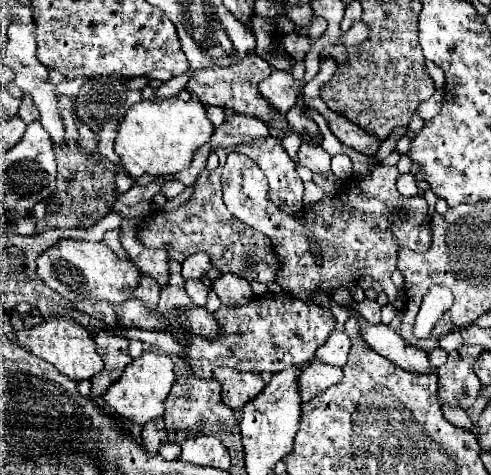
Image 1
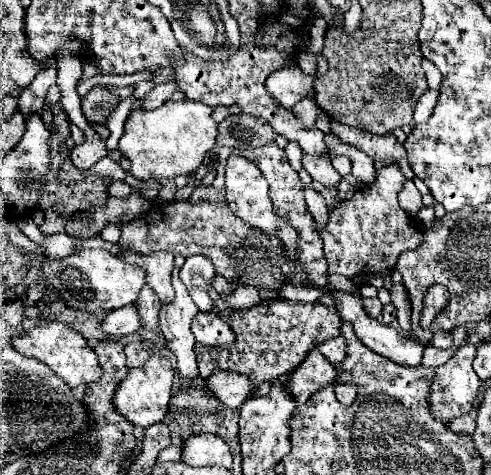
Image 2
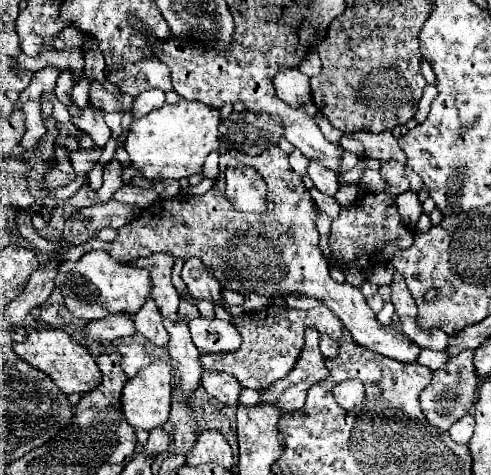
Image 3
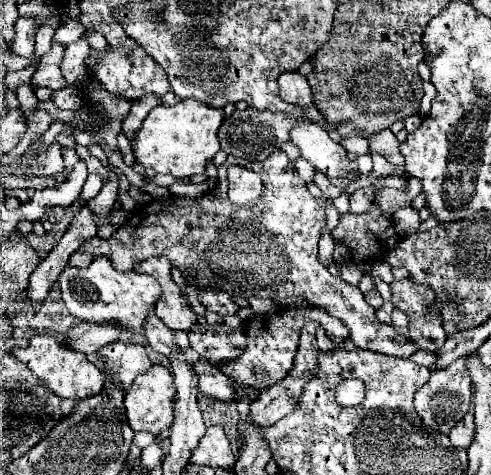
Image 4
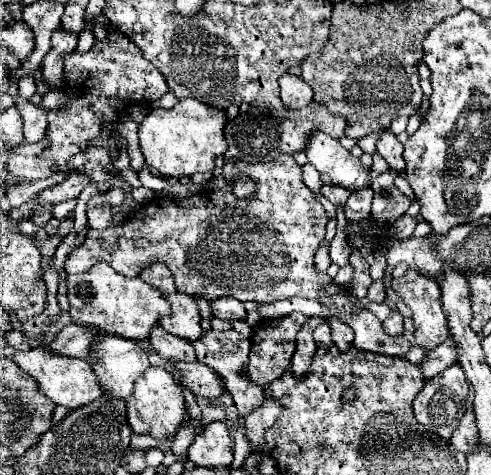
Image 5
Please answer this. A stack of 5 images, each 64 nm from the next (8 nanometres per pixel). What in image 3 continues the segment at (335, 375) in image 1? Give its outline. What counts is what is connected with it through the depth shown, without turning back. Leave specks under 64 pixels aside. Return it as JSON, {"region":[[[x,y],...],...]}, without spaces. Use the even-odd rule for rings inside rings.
{"region":[[[312,328],[306,330],[306,346],[300,354],[300,360],[294,364],[292,372],[284,378],[278,380],[276,384],[272,384],[272,388],[268,388],[260,402],[278,402],[280,408],[284,408],[284,412],[292,412],[298,410],[304,400],[306,400],[306,392],[308,388],[312,388],[312,384],[318,384],[320,380],[328,378],[328,368],[326,368],[326,360],[318,348],[318,338],[320,334]]]}

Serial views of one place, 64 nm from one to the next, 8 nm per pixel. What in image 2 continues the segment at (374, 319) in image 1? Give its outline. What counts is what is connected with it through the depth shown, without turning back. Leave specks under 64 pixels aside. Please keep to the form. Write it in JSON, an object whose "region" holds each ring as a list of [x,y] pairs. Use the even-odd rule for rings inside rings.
{"region":[[[362,298],[362,304],[364,304],[364,312],[368,312],[368,316],[374,316],[374,318],[380,316],[382,304],[378,298]]]}

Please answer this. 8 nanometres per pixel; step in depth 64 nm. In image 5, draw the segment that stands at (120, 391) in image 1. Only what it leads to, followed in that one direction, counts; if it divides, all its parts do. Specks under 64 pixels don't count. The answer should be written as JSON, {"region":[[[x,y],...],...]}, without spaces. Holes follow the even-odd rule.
{"region":[[[150,366],[140,376],[140,380],[136,380],[134,392],[126,400],[126,414],[128,414],[128,424],[136,434],[152,434],[156,440],[172,438],[178,426],[188,418],[182,390],[176,386],[172,374],[164,368],[154,368],[154,366]]]}

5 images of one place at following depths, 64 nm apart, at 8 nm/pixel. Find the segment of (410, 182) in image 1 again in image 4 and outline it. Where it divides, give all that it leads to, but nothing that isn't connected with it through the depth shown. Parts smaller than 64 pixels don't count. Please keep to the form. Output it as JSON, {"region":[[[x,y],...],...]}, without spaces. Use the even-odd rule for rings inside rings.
{"region":[[[410,204],[402,206],[396,214],[394,214],[394,228],[400,236],[410,236],[418,230],[420,226],[420,218],[418,218],[418,210]]]}

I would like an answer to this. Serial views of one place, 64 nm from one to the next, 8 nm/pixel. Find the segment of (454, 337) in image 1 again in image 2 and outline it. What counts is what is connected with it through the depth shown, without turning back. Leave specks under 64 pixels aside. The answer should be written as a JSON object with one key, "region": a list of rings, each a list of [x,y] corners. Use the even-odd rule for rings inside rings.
{"region":[[[436,332],[434,338],[430,340],[430,346],[442,348],[442,350],[450,350],[452,344],[454,344],[454,340],[452,340],[452,334],[450,332]]]}

